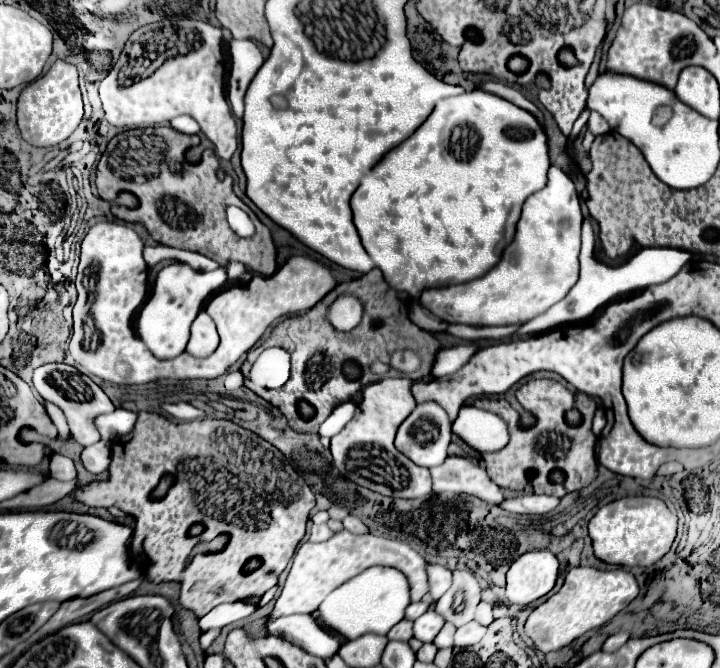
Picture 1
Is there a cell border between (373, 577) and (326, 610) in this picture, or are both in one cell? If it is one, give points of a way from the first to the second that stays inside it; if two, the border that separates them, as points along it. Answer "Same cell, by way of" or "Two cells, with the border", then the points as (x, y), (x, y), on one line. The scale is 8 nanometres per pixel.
Same cell, by way of (349, 599)

